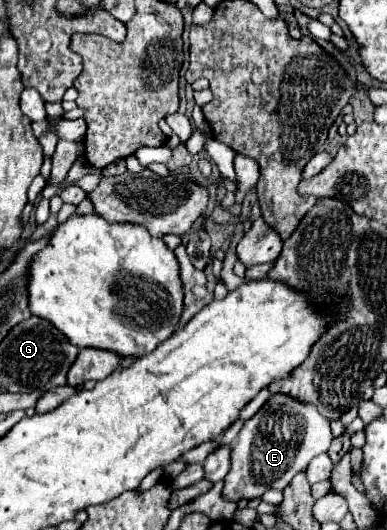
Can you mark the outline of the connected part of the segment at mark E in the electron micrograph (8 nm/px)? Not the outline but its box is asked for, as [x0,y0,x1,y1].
[222,394,332,500]

